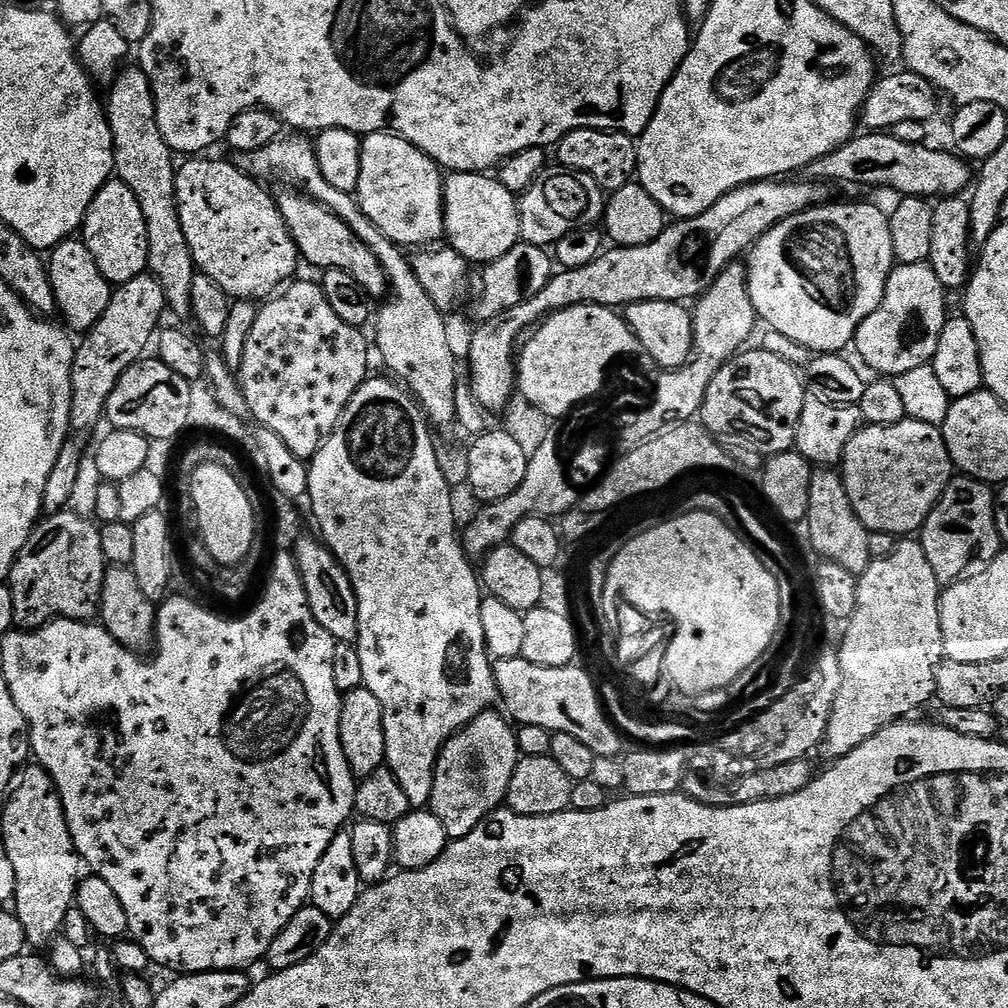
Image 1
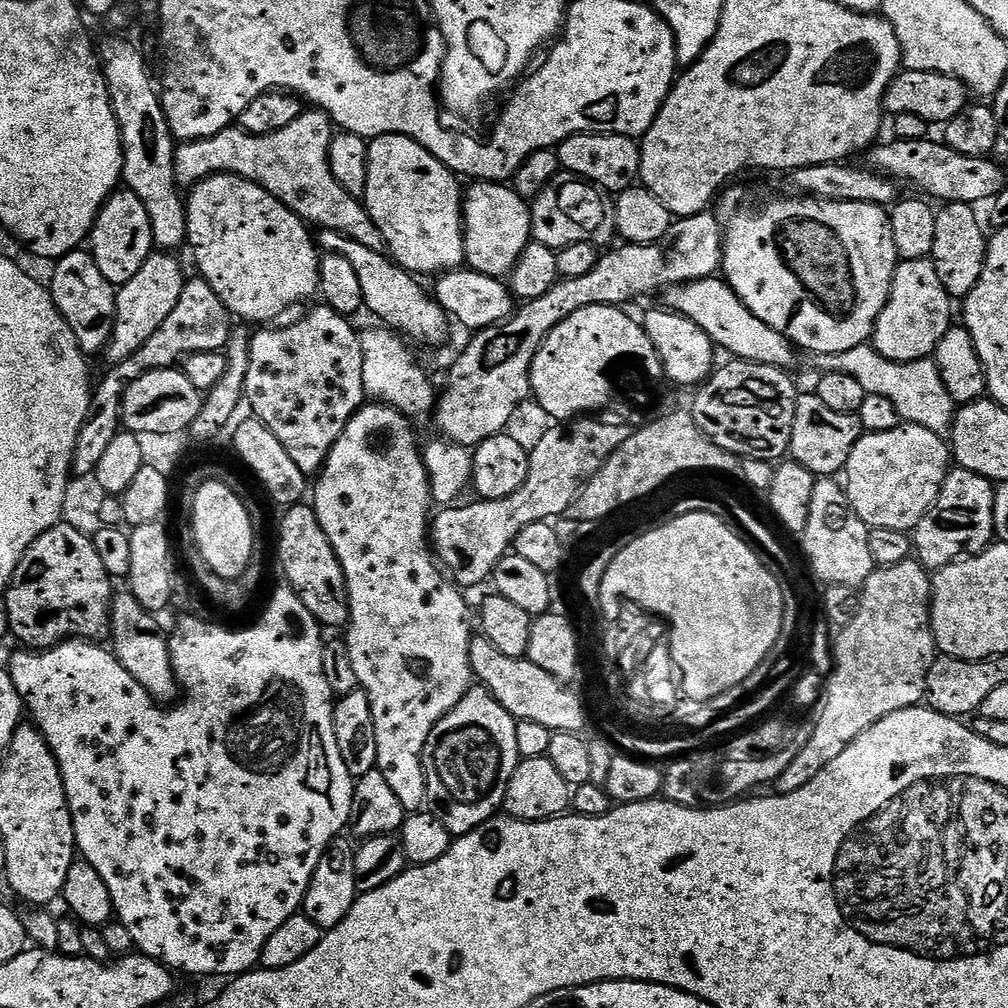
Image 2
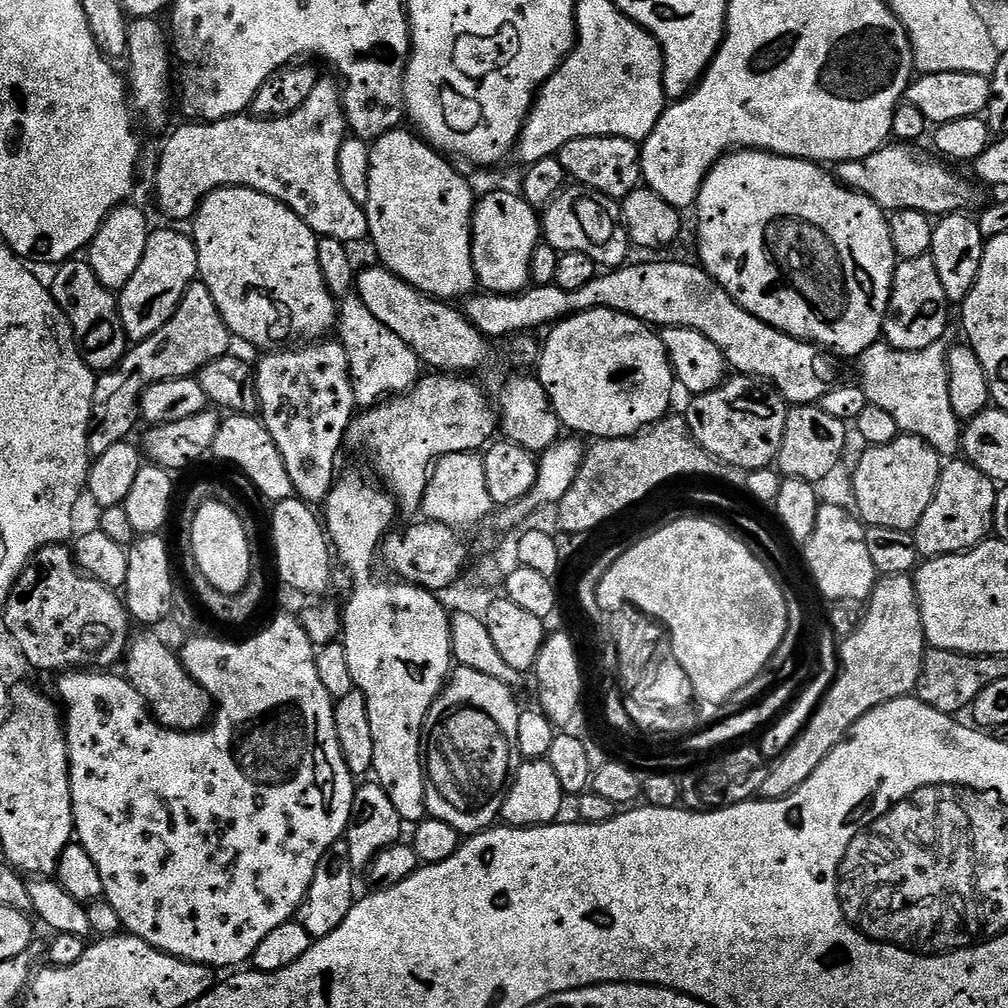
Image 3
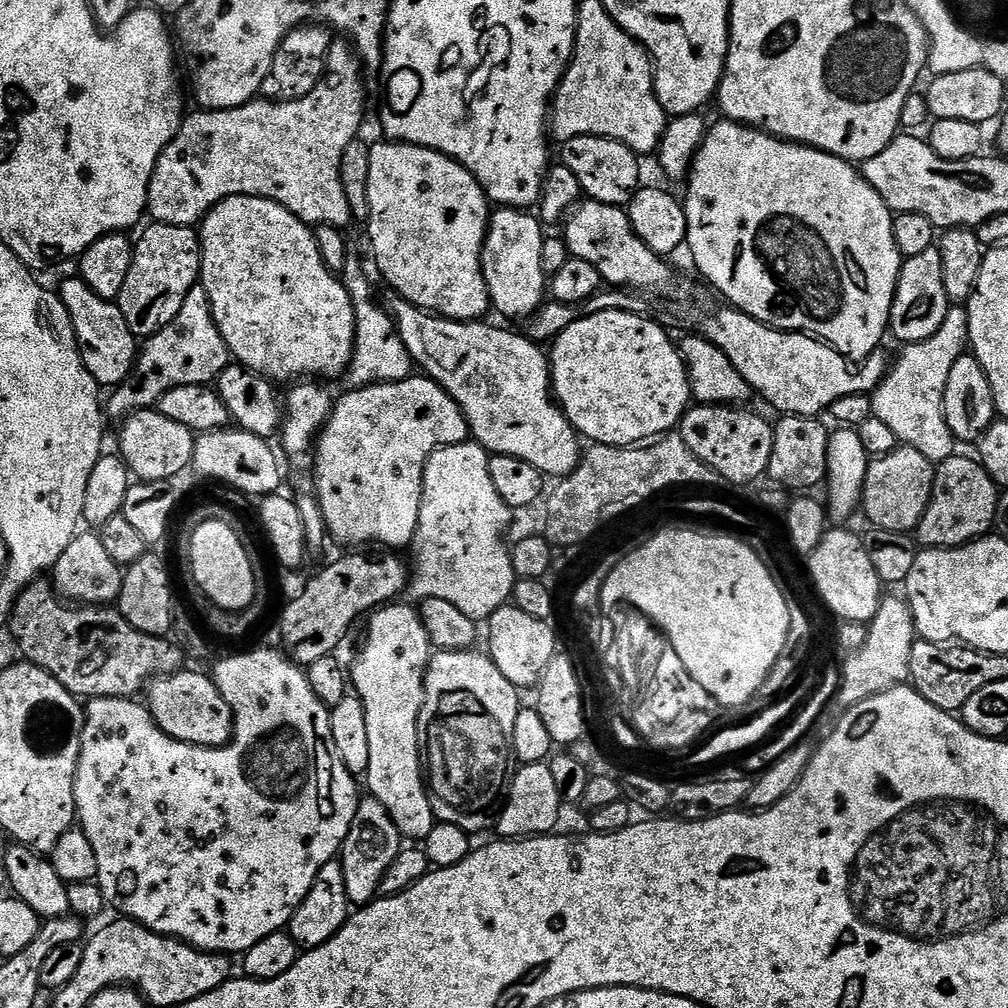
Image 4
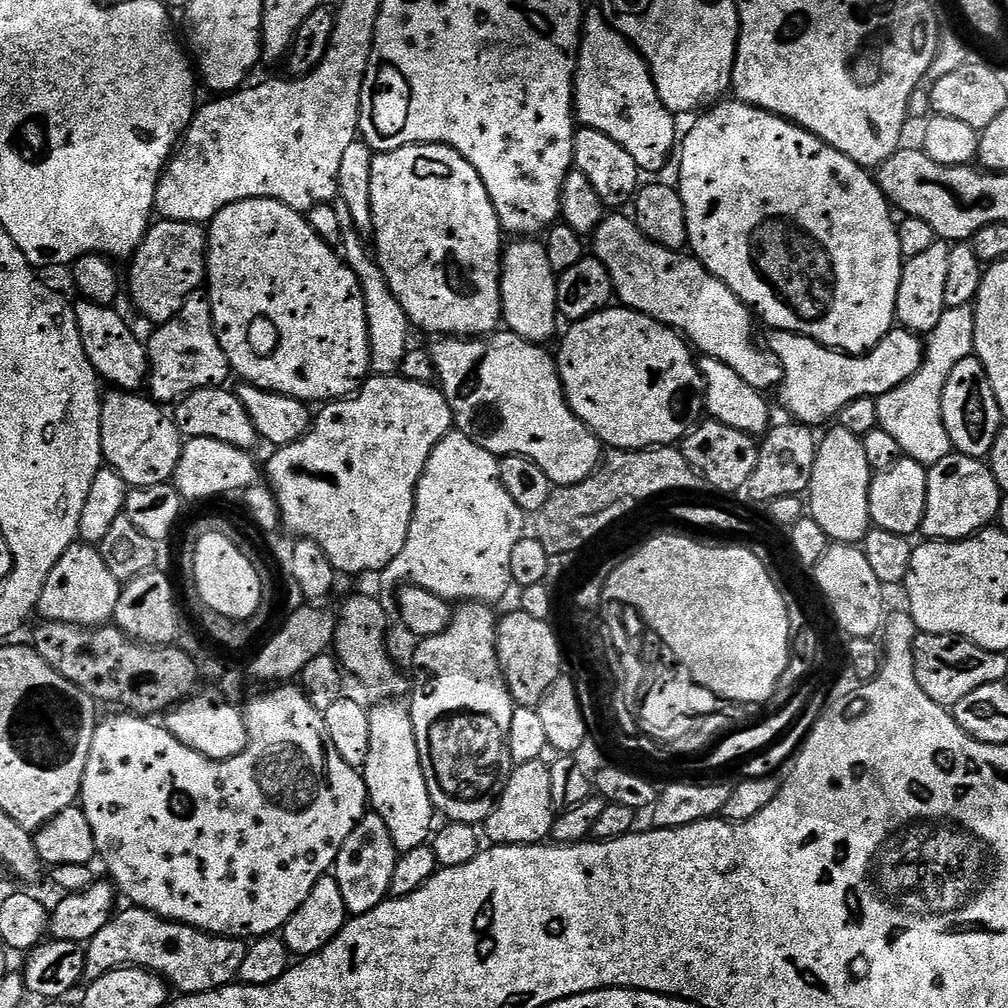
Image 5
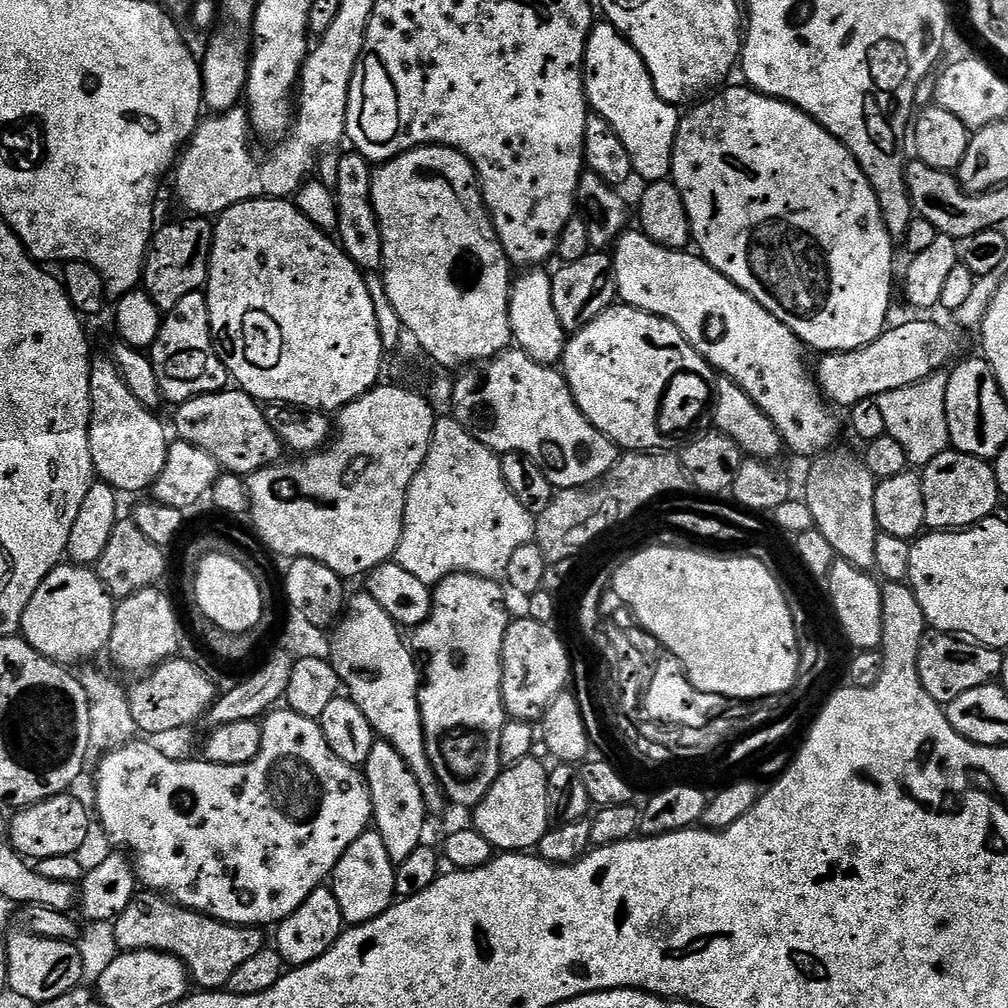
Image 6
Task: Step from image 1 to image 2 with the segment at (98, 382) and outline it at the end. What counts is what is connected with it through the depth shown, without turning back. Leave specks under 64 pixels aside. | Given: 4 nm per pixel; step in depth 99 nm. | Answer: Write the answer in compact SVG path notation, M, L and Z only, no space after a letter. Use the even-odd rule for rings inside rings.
M163 250L153 251L152 255L142 262L142 270L130 278L130 282L119 285L116 293L116 321L112 337L106 349L106 356L112 364L120 364L126 358L130 358L170 318L170 310L178 306L178 298L182 298L182 290L186 273L182 265L176 261L175 255L169 254Z

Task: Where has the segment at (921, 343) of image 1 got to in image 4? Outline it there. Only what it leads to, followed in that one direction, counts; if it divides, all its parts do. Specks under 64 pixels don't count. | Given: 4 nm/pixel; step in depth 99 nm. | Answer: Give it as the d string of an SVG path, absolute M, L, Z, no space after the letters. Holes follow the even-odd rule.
M932 247L923 254L914 254L901 263L898 286L892 303L891 335L900 339L901 345L917 344L942 326L950 305L946 298L946 282L942 282L942 254Z

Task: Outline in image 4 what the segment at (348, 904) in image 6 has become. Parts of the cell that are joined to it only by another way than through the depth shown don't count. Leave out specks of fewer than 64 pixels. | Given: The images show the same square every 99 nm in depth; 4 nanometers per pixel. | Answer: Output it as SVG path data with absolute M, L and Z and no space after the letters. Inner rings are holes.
M371 798L361 799L356 808L354 822L350 826L350 834L346 834L344 847L340 849L339 862L342 874L346 874L346 894L349 905L363 906L377 899L380 883L390 868L390 862L398 858L402 847L402 837L398 826L386 814L386 806Z

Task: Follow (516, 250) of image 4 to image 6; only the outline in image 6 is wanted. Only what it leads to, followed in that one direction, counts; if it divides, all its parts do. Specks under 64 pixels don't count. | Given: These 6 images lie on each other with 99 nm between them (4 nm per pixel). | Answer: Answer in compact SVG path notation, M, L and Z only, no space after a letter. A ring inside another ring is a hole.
M528 270L525 276L517 275L508 298L508 313L515 347L536 364L559 365L564 358L566 333L558 314L554 310L554 290L552 277L544 270Z

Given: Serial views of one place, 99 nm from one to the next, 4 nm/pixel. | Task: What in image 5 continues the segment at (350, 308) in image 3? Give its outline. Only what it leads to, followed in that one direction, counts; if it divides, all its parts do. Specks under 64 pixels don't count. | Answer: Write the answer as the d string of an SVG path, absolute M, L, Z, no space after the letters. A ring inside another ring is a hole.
M340 195L331 202L337 221L341 223L341 243L342 258L348 264L359 284L363 288L363 298L366 302L368 341L371 344L371 371L375 375L395 375L406 356L408 338L412 334L412 327L405 311L402 310L401 303L394 298L393 291L385 280L385 274L381 270L379 263L373 258L364 246L363 236L354 226L346 200Z

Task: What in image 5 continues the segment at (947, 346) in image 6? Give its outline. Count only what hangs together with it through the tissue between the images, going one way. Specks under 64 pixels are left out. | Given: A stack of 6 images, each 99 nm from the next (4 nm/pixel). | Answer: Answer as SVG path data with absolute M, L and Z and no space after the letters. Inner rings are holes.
M899 326L893 327L886 338L878 342L878 346L862 356L850 356L846 352L827 348L825 344L800 336L797 332L772 330L767 334L767 351L780 364L782 375L778 388L784 391L784 408L792 415L789 417L793 421L809 426L835 421L842 409L858 398L879 398L902 386L902 382L909 380L924 361L925 341L917 333Z

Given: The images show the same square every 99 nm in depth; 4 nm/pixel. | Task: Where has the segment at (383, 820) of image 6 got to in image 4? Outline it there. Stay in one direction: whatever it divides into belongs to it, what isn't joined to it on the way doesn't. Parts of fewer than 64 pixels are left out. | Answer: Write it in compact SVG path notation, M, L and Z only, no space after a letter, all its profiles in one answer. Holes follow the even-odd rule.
M393 602L385 604L367 617L368 629L364 632L364 645L356 656L352 668L350 664L350 684L355 695L360 697L366 710L366 735L370 737L370 766L366 773L371 799L386 806L386 814L398 826L401 837L412 842L422 842L438 822L432 813L432 799L428 797L426 777L422 771L422 753L418 718L424 704L424 676L428 663L432 661L434 649L428 637L426 626L420 620L420 613L411 603Z

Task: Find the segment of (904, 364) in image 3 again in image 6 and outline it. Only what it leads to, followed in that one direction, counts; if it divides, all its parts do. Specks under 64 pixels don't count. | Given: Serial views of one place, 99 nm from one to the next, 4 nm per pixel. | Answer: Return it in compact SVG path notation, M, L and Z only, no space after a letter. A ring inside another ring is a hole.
M938 371L922 382L875 397L878 410L882 410L882 419L886 422L886 435L894 438L894 442L900 443L902 450L906 450L909 465L929 464L934 462L934 458L938 458L938 454L949 451L950 430L946 422L947 385L947 375Z

